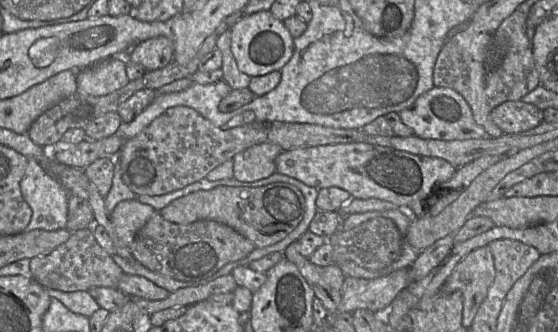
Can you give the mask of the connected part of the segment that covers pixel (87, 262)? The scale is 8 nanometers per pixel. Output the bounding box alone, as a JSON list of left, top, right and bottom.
[30,229,124,292]

